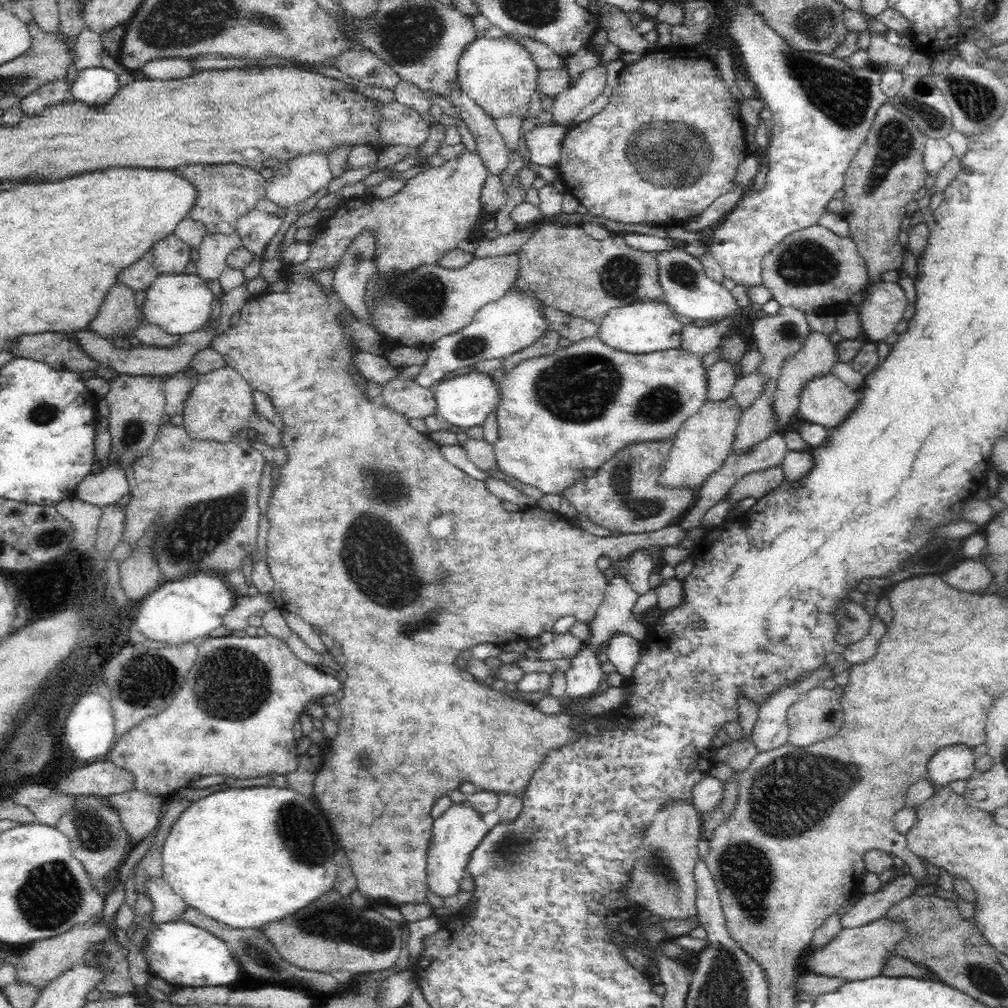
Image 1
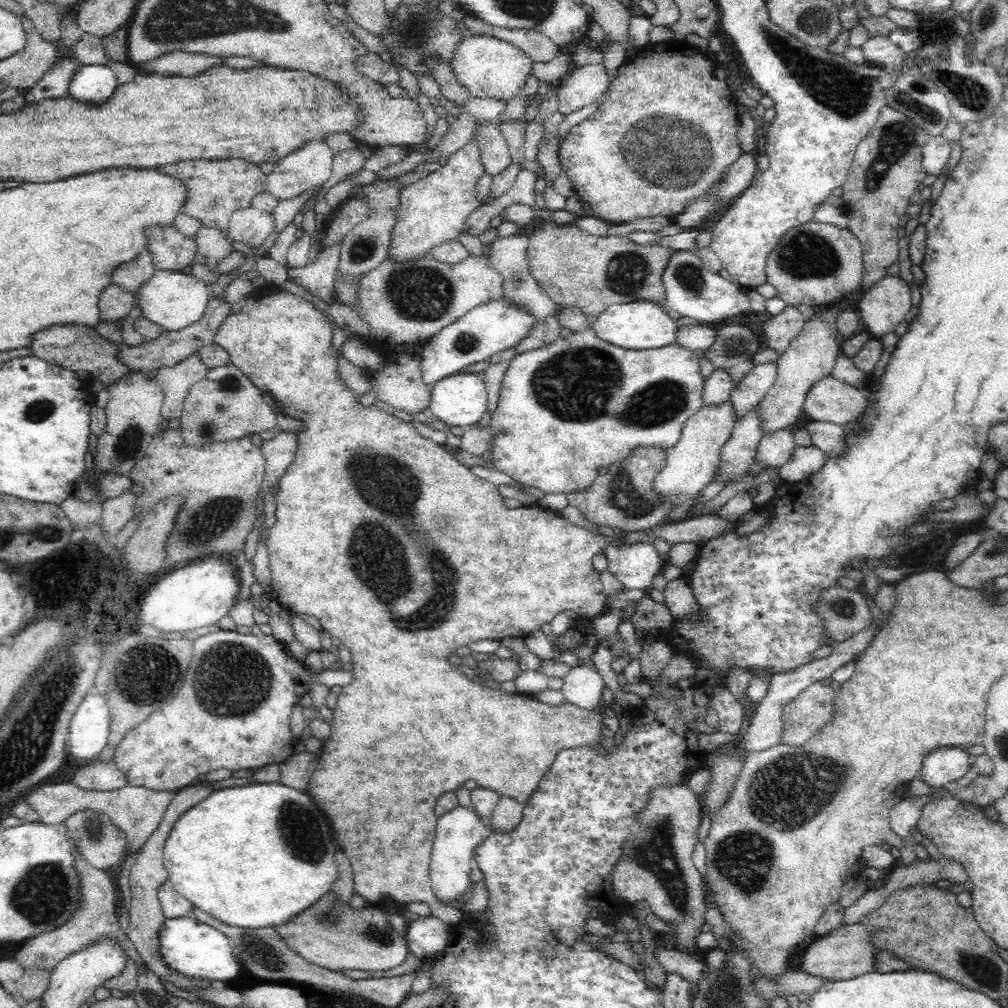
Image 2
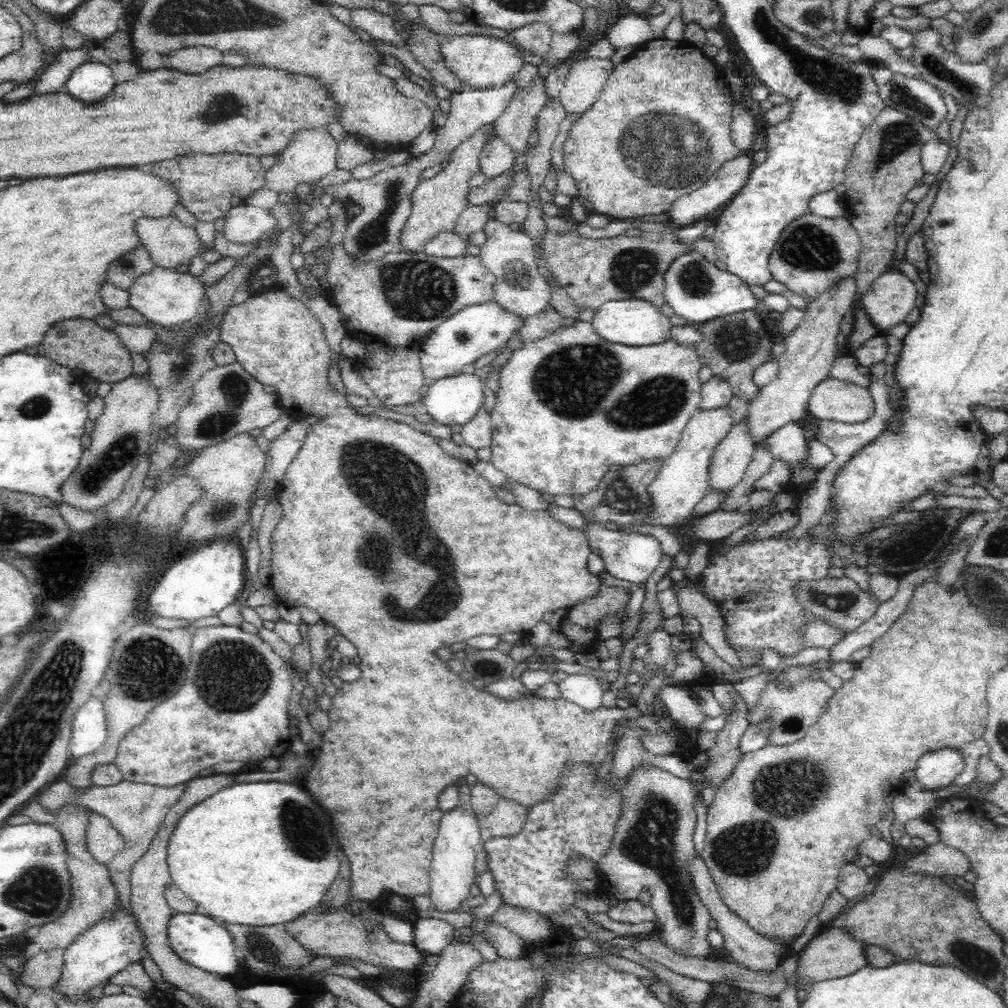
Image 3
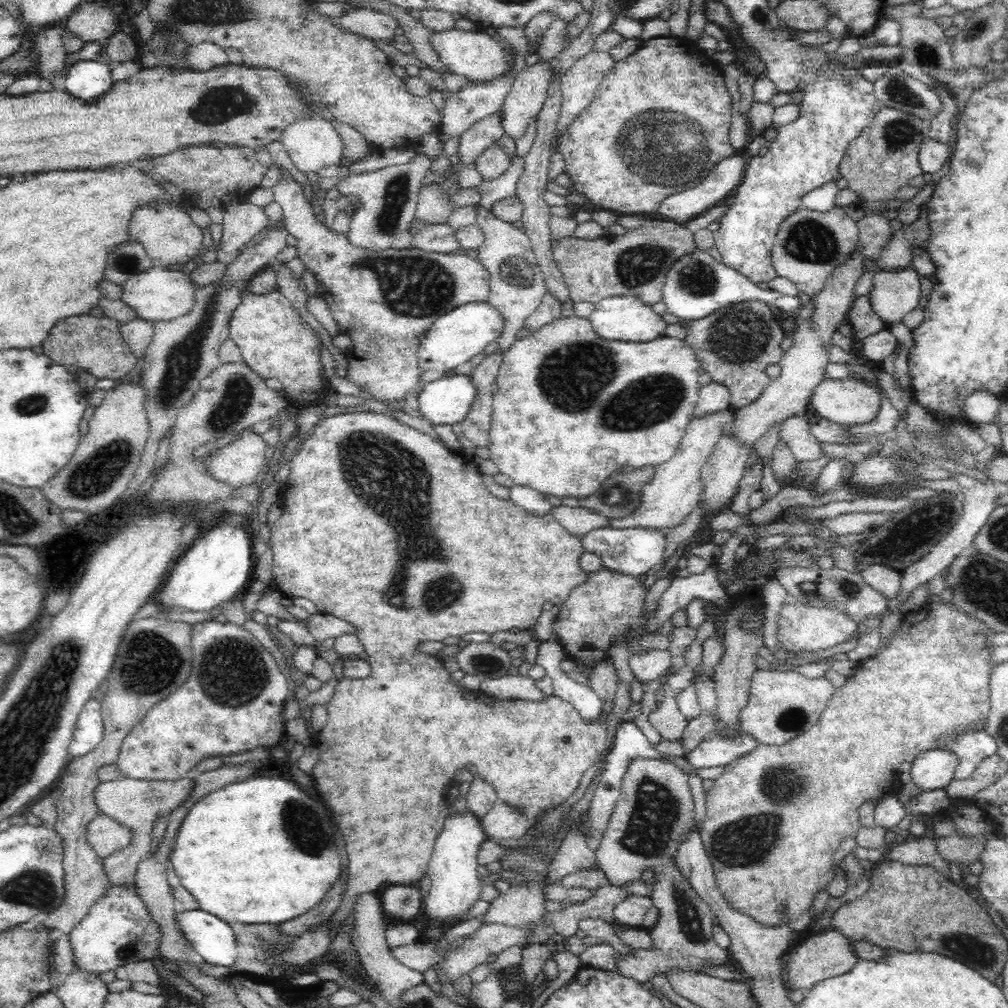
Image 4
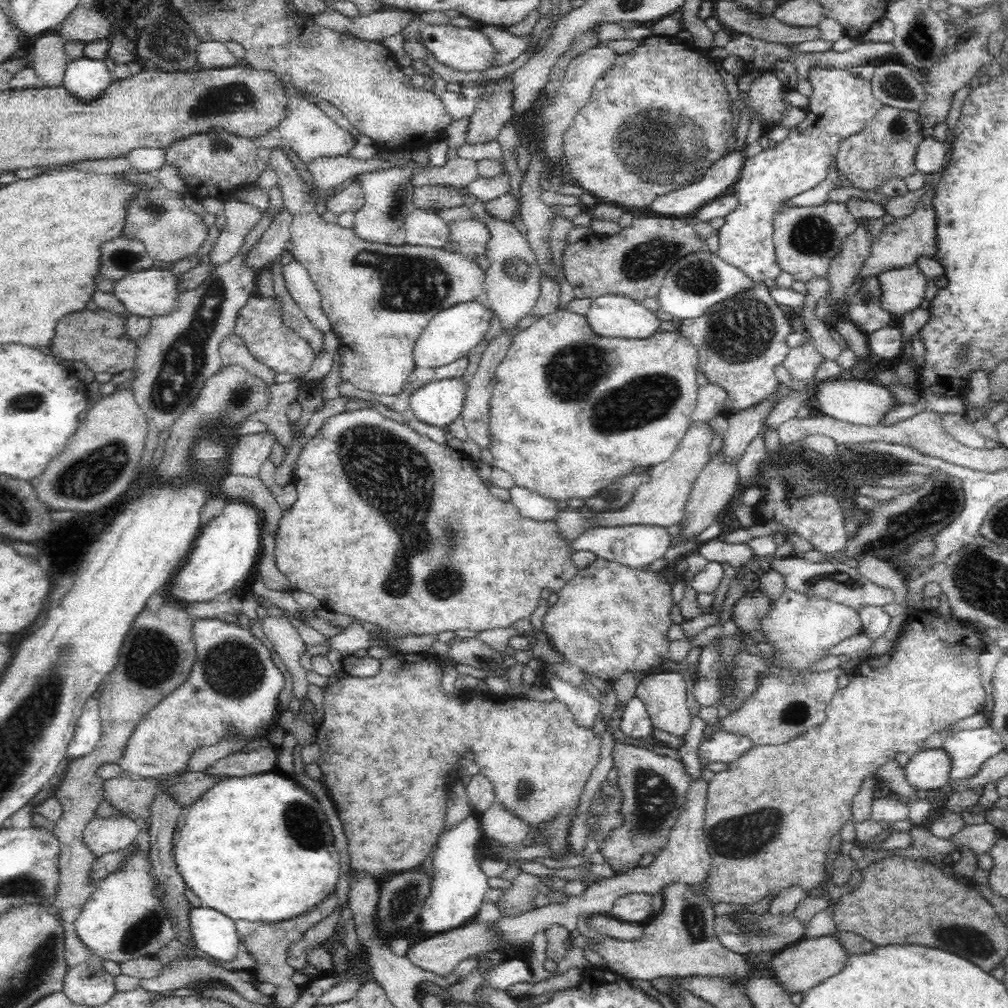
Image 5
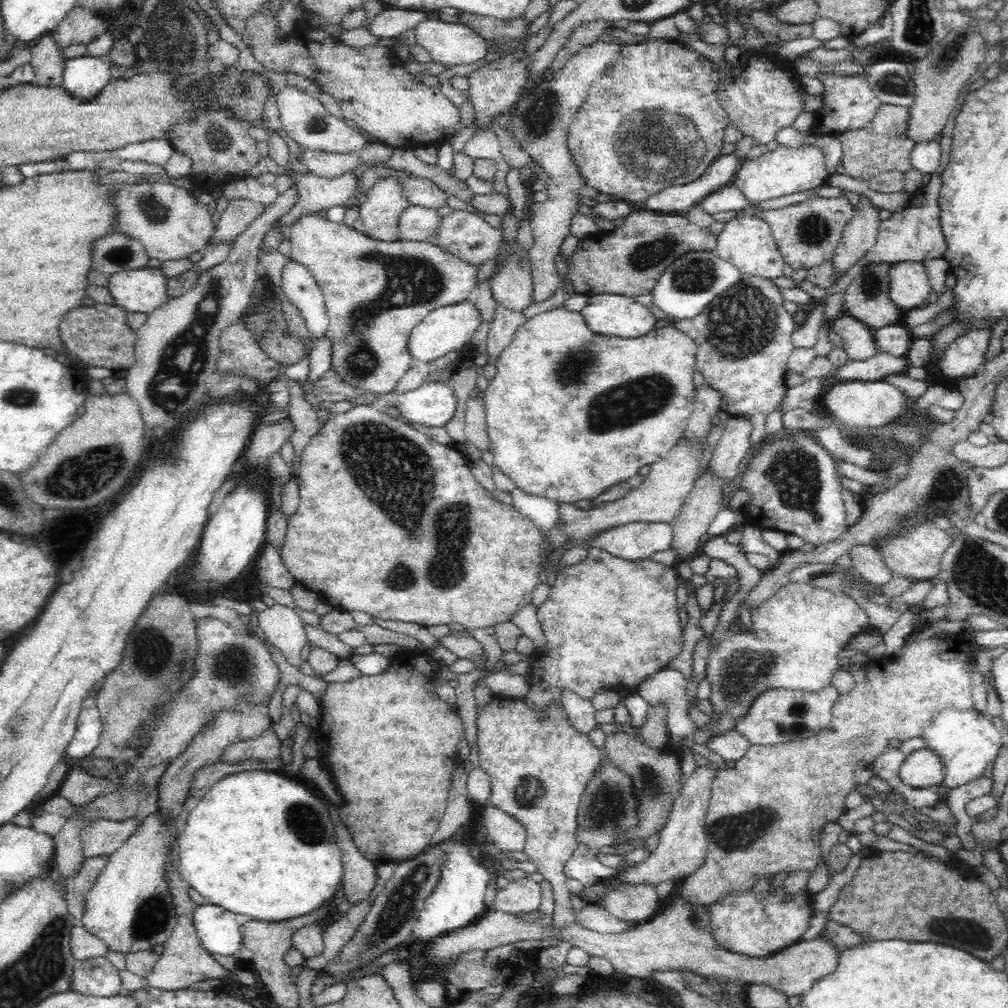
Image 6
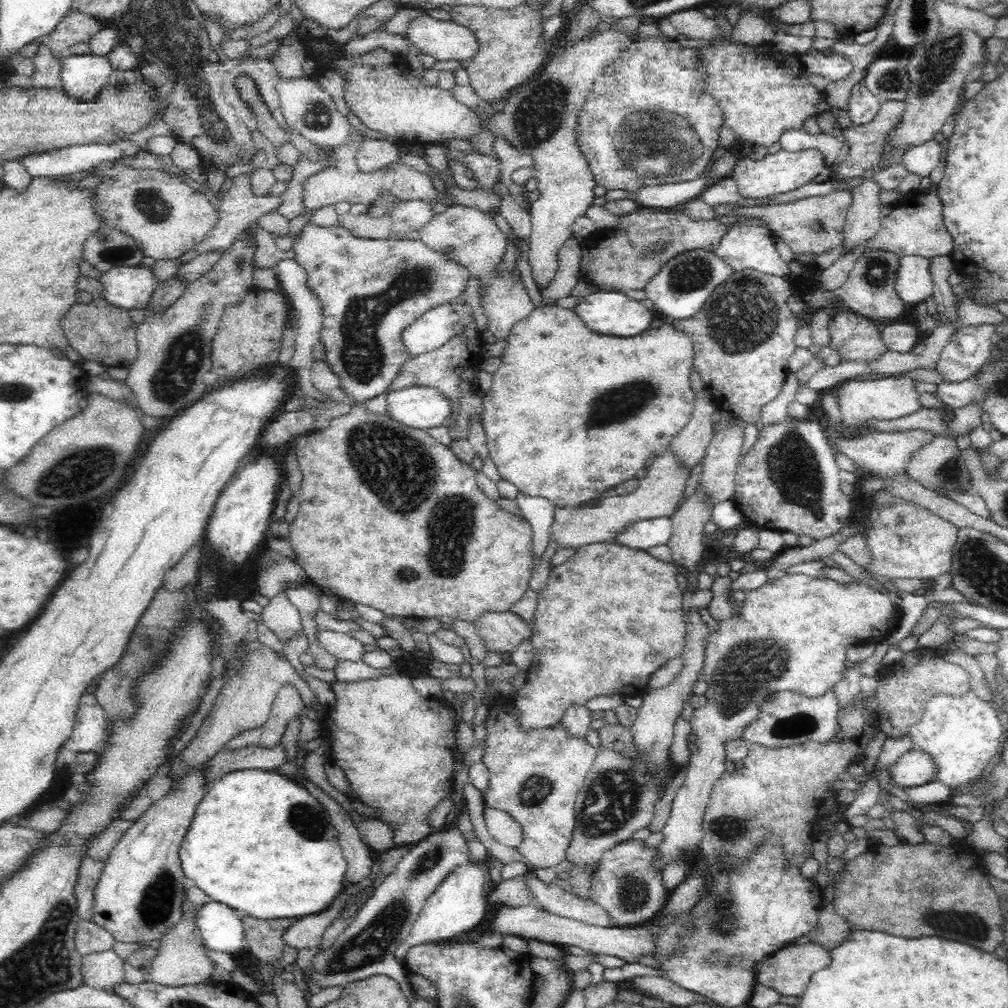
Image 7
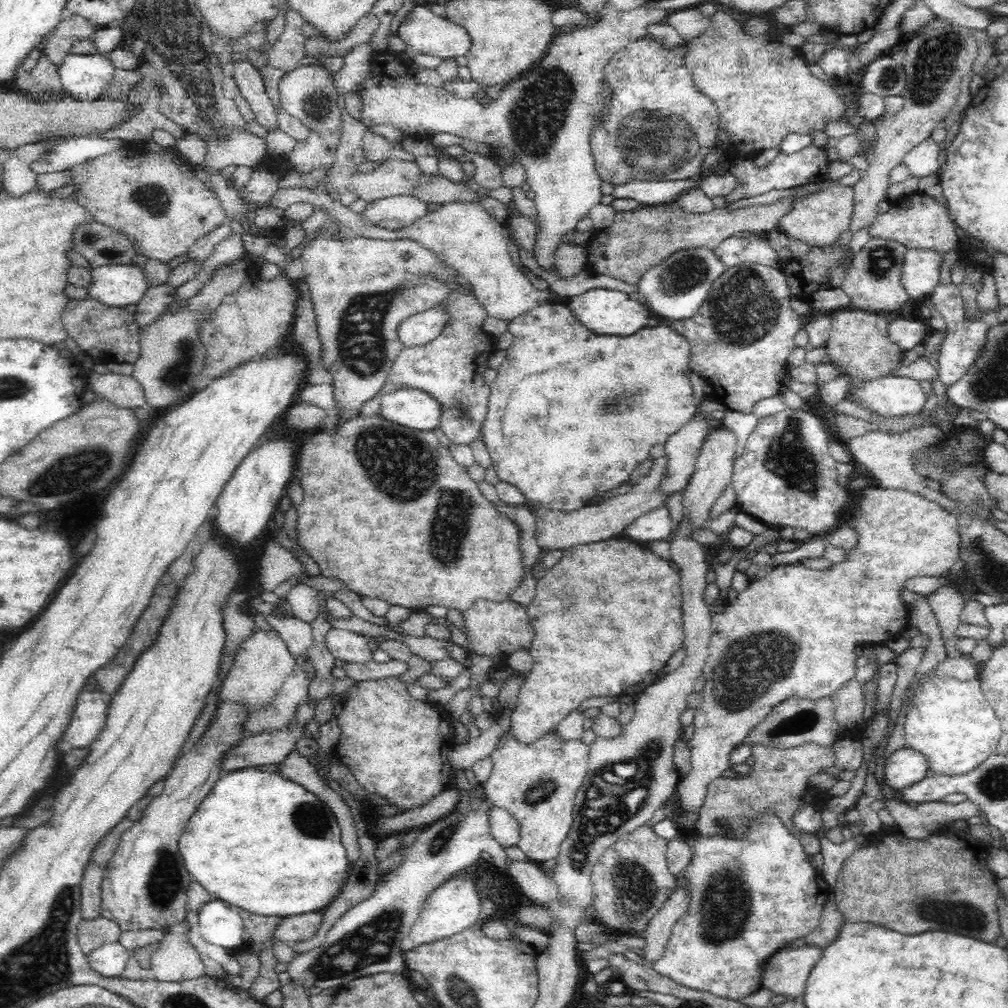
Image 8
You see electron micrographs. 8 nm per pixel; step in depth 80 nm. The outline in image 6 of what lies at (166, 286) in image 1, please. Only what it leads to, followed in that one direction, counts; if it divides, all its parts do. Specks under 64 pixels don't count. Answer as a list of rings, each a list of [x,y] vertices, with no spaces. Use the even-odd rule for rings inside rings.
[[[148,266],[134,270],[119,270],[114,274],[107,275],[107,289],[116,306],[125,308],[127,312],[145,312],[149,313],[157,306],[164,305],[168,301],[165,296],[166,278],[159,269]]]

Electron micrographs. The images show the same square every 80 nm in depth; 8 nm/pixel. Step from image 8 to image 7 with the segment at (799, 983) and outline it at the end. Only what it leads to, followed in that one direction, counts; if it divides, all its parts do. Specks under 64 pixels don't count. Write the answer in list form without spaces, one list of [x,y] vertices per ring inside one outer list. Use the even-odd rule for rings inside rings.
[[[814,943],[802,945],[788,945],[766,957],[756,966],[758,985],[773,989],[779,992],[780,996],[799,997],[808,986],[808,982],[814,972],[821,970],[829,963],[829,953],[821,946]]]

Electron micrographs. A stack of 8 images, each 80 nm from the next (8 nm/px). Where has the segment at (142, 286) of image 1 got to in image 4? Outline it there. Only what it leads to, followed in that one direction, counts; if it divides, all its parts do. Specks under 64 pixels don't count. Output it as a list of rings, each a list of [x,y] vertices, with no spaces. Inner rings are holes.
[[[130,240],[107,250],[103,278],[121,286],[133,274],[144,272],[153,265],[154,261],[148,256],[143,244]]]

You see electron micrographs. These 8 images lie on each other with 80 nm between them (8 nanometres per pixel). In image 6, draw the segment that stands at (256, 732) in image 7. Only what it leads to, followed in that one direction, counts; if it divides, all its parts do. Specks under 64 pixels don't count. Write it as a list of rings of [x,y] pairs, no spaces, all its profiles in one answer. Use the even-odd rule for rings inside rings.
[[[274,722],[263,730],[257,737],[247,738],[229,744],[222,754],[224,761],[235,763],[244,757],[260,757],[260,759],[271,759],[282,753],[284,742],[280,740],[278,732],[274,730]]]

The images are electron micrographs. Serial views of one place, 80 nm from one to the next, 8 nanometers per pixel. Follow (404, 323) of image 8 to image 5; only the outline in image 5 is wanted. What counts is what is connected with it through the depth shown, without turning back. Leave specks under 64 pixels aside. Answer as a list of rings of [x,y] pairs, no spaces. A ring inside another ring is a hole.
[[[472,300],[449,306],[433,315],[428,324],[417,336],[413,355],[415,364],[425,369],[434,370],[455,363],[458,359],[467,357],[468,352],[480,344],[490,327],[490,318],[494,311],[484,300]]]

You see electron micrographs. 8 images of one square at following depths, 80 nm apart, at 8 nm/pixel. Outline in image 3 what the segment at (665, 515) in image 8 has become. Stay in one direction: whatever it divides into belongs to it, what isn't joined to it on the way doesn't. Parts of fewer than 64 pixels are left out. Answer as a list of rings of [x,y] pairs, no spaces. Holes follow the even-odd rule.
[[[590,524],[585,532],[591,553],[603,558],[605,570],[612,576],[626,580],[636,587],[643,586],[650,574],[660,564],[662,558],[662,546],[656,536],[652,534],[640,534],[640,532],[620,532],[602,528],[599,524]]]

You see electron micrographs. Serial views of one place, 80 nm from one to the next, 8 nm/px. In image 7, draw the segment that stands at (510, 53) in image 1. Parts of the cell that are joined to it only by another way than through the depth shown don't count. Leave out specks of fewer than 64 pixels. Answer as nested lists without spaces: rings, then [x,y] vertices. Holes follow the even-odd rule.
[[[426,13],[417,15],[416,18],[412,19],[405,33],[406,38],[412,40],[420,48],[421,53],[429,54],[436,60],[461,61],[470,58],[478,50],[476,38],[464,26],[458,25],[453,21],[436,20]]]

